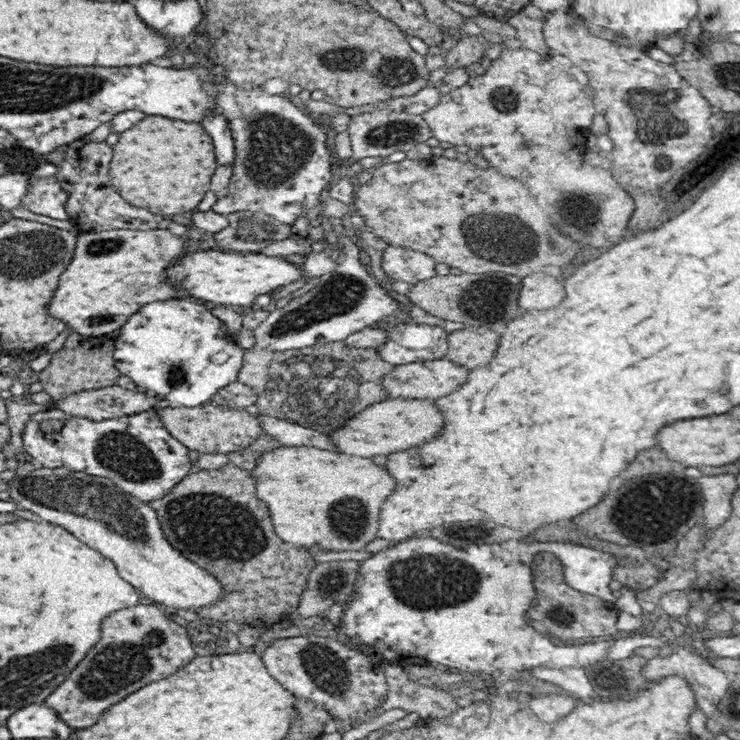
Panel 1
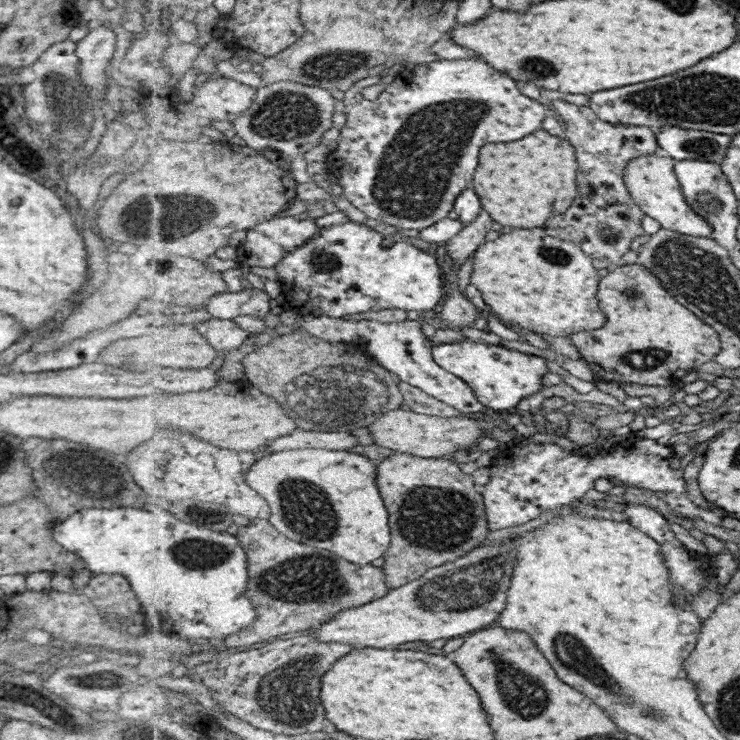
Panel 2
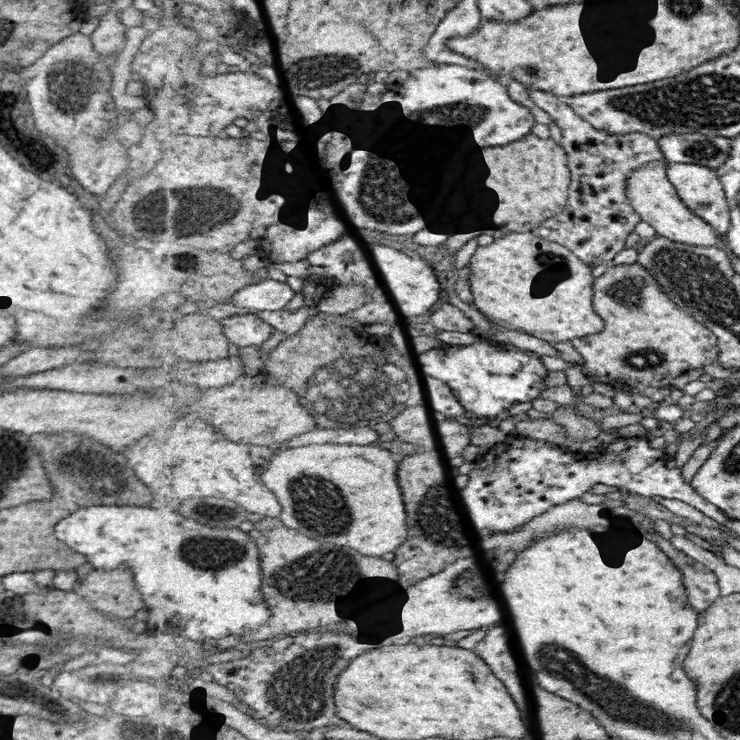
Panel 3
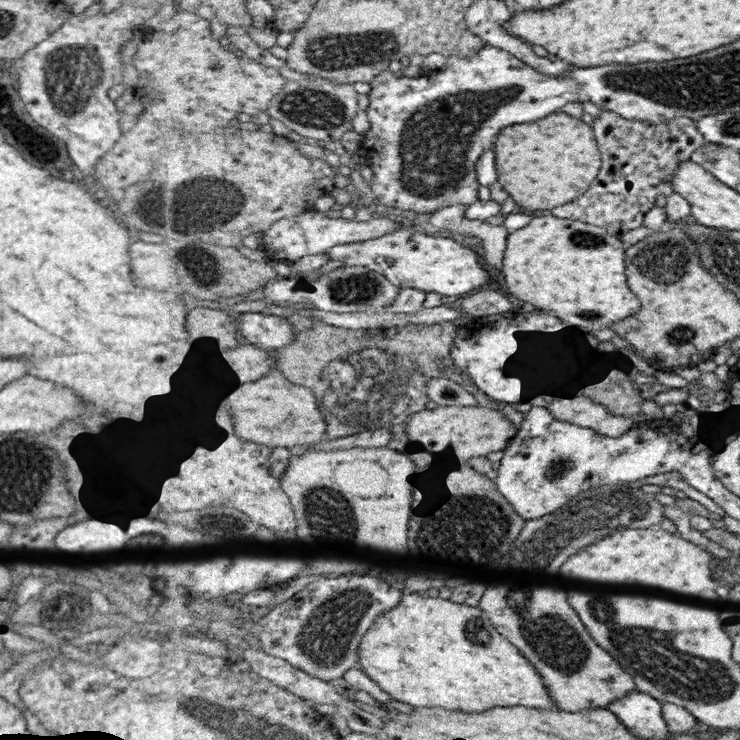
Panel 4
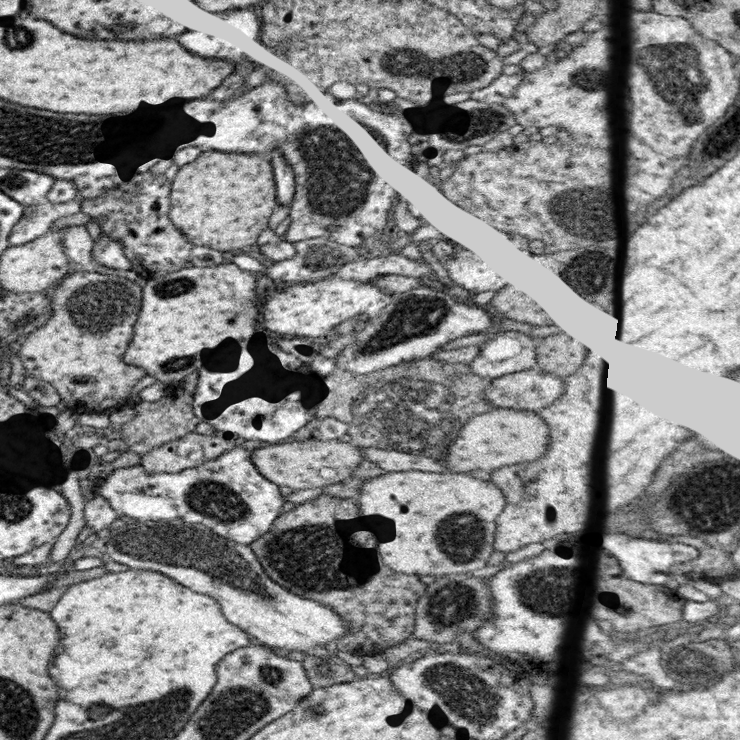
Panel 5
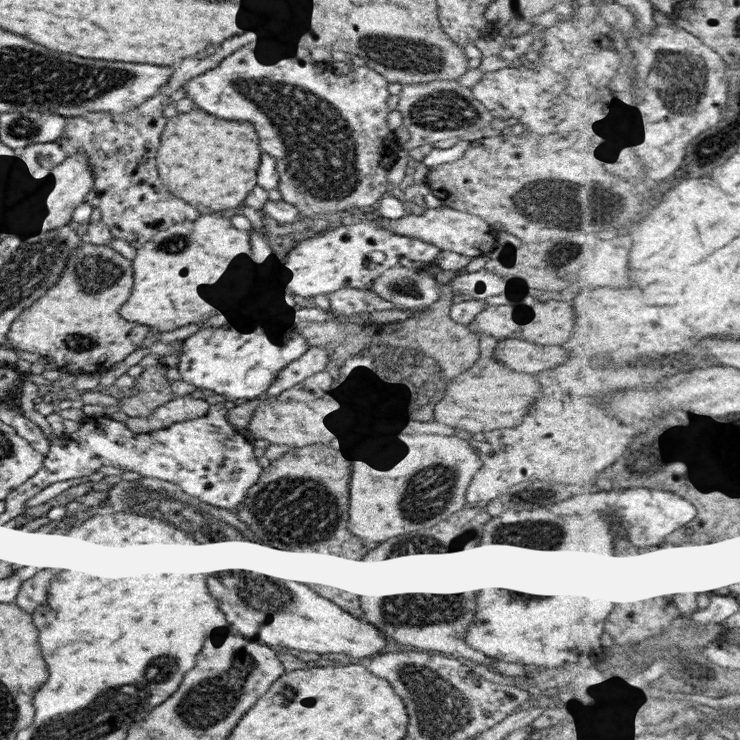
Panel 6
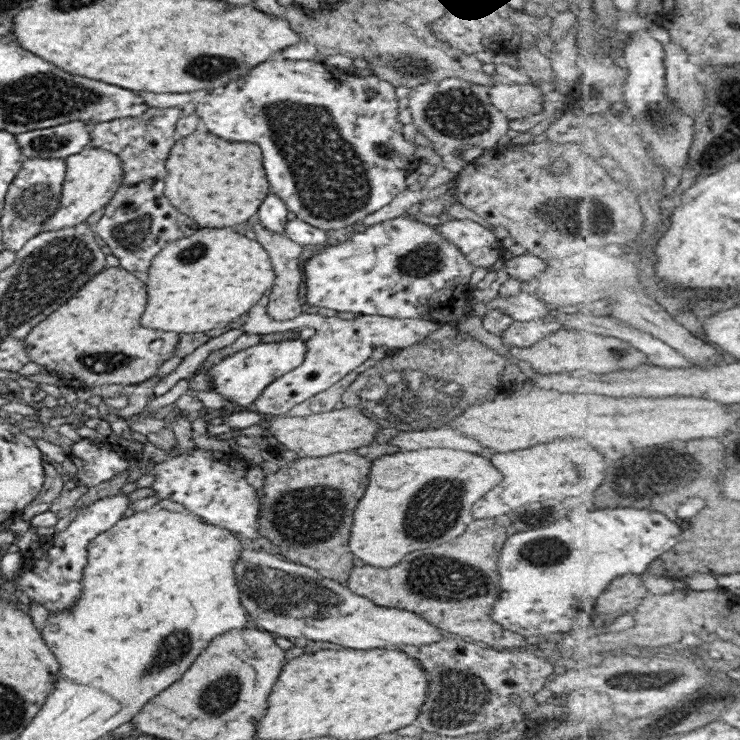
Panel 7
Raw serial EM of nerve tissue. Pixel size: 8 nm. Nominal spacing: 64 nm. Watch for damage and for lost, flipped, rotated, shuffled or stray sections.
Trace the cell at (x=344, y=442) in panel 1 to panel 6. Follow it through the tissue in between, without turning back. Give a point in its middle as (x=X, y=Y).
(x=495, y=397)

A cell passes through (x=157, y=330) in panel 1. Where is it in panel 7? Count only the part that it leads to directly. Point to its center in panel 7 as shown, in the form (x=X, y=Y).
(x=241, y=377)

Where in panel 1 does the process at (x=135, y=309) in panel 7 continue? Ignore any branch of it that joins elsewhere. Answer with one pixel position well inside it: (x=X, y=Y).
(x=0, y=288)

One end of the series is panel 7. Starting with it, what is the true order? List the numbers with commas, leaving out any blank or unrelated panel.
7, 2, 3, 6, 4, 5, 1

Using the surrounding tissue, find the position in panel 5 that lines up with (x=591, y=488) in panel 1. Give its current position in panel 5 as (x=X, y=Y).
(x=638, y=485)

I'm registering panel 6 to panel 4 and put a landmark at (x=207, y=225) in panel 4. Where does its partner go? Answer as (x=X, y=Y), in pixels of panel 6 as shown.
(x=546, y=223)

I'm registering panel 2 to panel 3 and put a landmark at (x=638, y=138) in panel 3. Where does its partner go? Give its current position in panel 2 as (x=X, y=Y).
(x=645, y=135)

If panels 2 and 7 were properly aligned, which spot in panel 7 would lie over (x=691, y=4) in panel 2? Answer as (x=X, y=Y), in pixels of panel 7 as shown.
(x=48, y=4)

